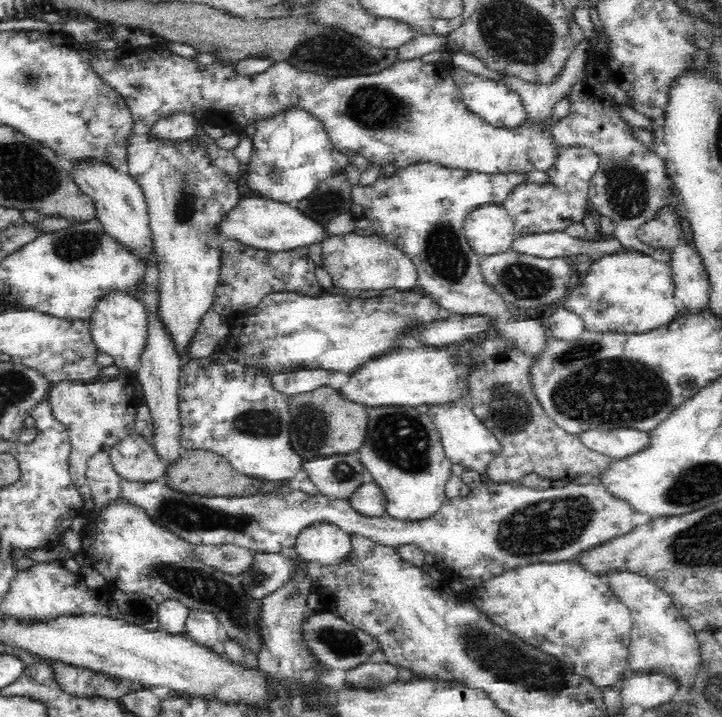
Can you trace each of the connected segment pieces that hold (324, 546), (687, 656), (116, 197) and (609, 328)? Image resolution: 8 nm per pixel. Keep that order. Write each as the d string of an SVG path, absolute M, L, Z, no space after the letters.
M312 522L297 540L294 548L310 564L335 564L345 560L352 551L350 533L329 522Z
M613 569L604 573L603 577L617 600L628 607L633 620L628 644L629 669L666 669L674 675L681 676L684 684L682 691L686 690L694 674L703 668L703 661L696 632L674 606L670 596L640 573Z
M90 161L78 165L73 174L75 174L73 179L80 185L80 189L95 202L96 217L104 225L105 231L140 261L140 265L144 266L148 275L154 277L159 272L159 258L156 256L152 240L147 202L132 175Z
M644 253L605 256L589 266L579 285L566 297L565 305L582 319L584 329L588 331L620 332L630 335L654 331L656 328L668 326L681 309L675 298L672 271L670 259L660 262Z

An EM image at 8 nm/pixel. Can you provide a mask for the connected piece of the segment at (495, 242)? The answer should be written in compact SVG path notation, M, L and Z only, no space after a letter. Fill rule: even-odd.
M482 205L465 220L465 235L472 250L481 257L512 248L515 228L508 211L500 205Z

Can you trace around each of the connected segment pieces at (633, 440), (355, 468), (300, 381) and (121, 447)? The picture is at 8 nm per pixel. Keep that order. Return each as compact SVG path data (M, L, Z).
M596 428L581 433L583 443L611 459L623 459L647 449L651 443L651 430L639 428Z
M358 451L316 456L303 464L317 492L330 498L349 499L364 480L372 480L371 472L360 462Z
M300 369L290 372L274 372L269 375L272 388L285 397L302 394L328 386L330 372L324 369Z
M128 432L108 449L114 470L128 480L154 480L167 468L156 450L153 437Z

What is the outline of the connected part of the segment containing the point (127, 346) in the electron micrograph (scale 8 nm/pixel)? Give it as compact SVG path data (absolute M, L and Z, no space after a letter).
M112 288L106 290L98 300L90 315L92 338L96 346L115 359L116 366L133 370L130 377L137 374L138 356L144 348L148 321L146 321L146 307L136 296L127 290Z

